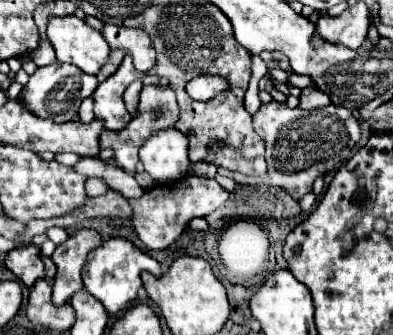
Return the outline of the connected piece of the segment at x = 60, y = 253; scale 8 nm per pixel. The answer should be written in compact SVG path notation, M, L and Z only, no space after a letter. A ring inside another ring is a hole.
M80 228L66 242L56 246L56 250L52 254L52 260L56 264L52 302L56 306L66 304L70 300L70 296L78 288L82 288L80 270L86 262L88 252L94 250L96 246L100 246L100 244L102 244L102 238L96 230Z

